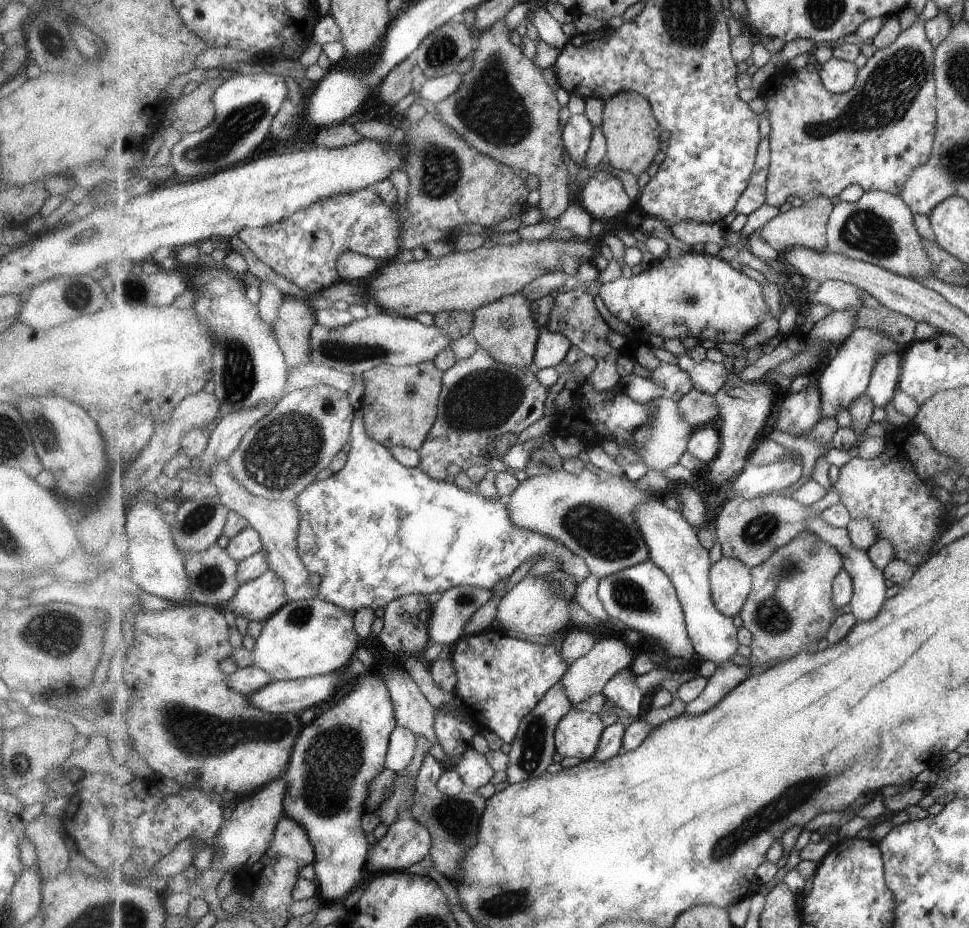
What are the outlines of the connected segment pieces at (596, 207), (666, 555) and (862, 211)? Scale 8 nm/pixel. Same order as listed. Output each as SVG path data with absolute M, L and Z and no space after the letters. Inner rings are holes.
M609 169L595 171L584 184L582 203L595 219L613 221L626 216L636 205L624 182Z
M660 498L649 499L636 508L636 523L647 543L650 559L673 581L685 616L686 627L696 652L718 665L731 661L739 648L738 629L731 617L725 616L715 604L710 583L709 551L702 545L698 530L679 510L671 510Z
M885 191L865 192L856 203L839 201L828 222L828 245L825 251L844 254L860 261L873 263L904 277L907 277L908 274L918 277L936 277L931 259L927 262L927 249L923 246L923 237L915 226L915 215L914 210L900 196Z

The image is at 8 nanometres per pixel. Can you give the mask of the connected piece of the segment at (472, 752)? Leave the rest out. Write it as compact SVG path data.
M473 748L466 750L461 758L455 767L467 786L473 789L481 788L487 782L491 782L491 778L495 776L487 757L477 750Z

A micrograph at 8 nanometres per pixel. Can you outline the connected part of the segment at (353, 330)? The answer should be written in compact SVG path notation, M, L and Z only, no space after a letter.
M382 309L376 315L354 320L350 325L330 329L315 323L311 331L310 360L350 375L363 375L381 365L414 365L434 360L449 347L452 340L445 336L435 324L423 326L415 319L401 316L397 311Z

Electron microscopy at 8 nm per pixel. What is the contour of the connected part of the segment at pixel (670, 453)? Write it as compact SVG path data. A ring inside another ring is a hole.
M668 395L653 399L656 402L656 422L653 427L643 427L635 434L636 448L632 449L638 454L648 469L667 470L675 464L679 464L681 456L688 451L688 444L695 431L693 426L687 422L683 411Z

